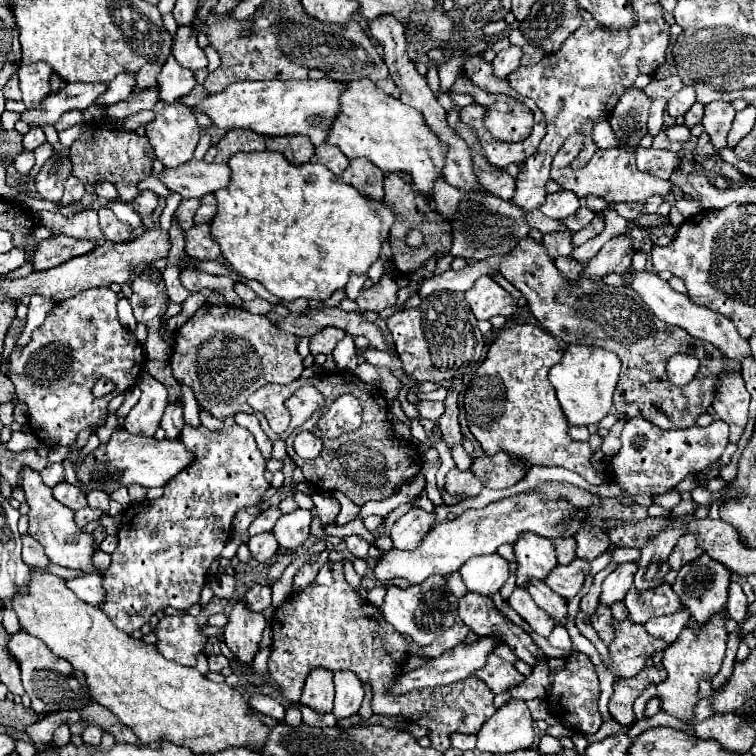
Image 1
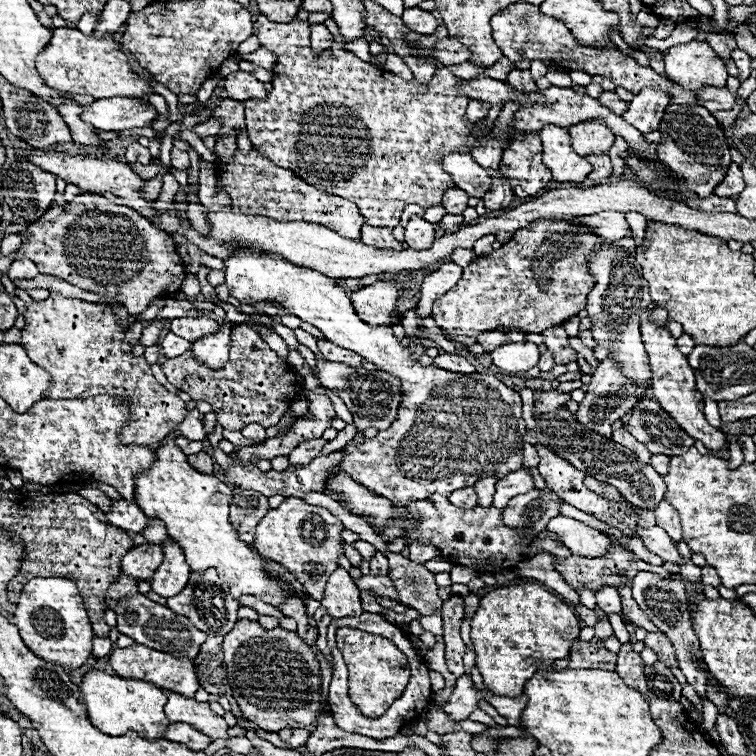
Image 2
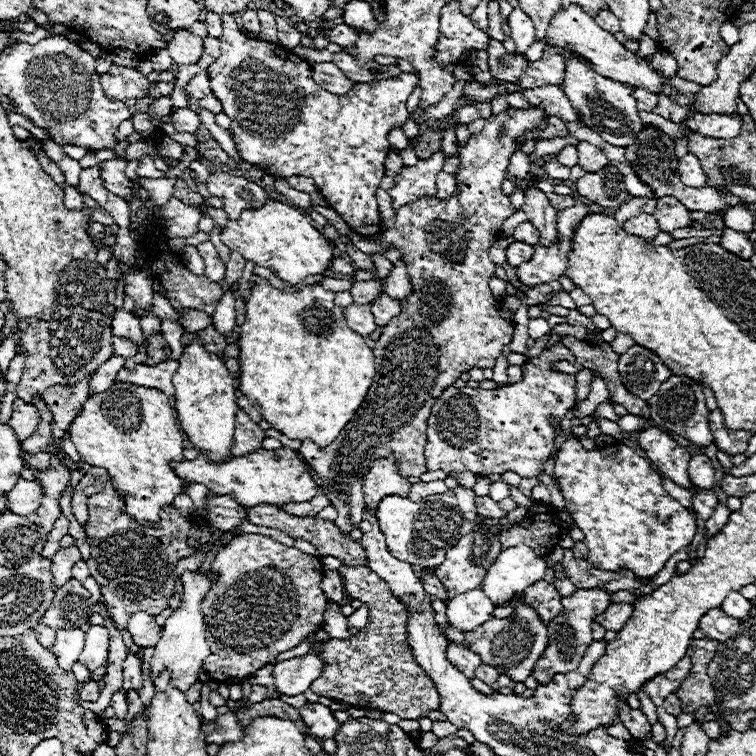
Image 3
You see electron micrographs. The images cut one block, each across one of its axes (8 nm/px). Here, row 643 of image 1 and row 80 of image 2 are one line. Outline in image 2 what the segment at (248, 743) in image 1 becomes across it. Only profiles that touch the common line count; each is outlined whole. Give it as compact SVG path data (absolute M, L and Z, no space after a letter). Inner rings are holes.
M54 28L50 44L36 56L36 70L46 82L46 86L70 92L70 94L90 94L94 98L112 98L112 96L148 96L152 88L146 80L134 74L128 66L128 58L114 44L112 36L94 38L84 36L76 28Z

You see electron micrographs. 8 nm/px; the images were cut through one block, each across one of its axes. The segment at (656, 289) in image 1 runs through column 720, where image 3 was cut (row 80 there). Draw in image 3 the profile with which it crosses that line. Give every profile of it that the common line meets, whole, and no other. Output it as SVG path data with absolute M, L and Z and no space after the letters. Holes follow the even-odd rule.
M334 62L312 64L312 78L316 80L316 84L320 84L320 88L336 96L344 96L354 86L354 82L348 76L344 76L344 72Z

